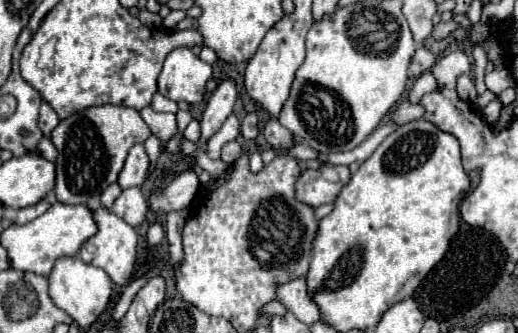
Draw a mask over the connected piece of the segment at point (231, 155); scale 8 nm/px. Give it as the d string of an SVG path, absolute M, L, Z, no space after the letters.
M229 141L225 147L223 147L223 153L221 153L221 159L229 165L233 165L237 161L237 157L243 155L243 147L237 143L237 141Z

